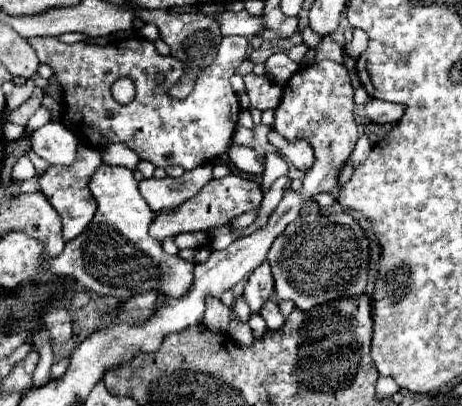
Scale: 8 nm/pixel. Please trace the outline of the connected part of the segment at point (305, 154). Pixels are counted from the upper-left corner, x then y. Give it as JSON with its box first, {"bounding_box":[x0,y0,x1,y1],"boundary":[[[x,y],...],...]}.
{"bounding_box":[268,131,314,171],"boundary":[[[272,131],[268,135],[268,139],[278,149],[278,153],[282,153],[296,169],[306,171],[314,163],[314,153],[312,153],[312,147],[308,145],[308,141],[288,141],[288,139],[280,137],[276,131]]]}

